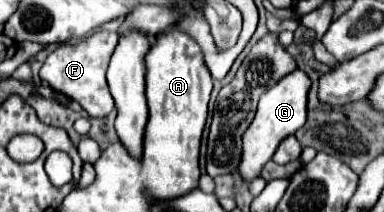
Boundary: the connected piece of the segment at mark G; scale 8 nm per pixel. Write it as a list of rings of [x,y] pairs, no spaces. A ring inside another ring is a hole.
[[[295,70],[295,72],[287,74],[285,78],[281,78],[273,88],[269,88],[261,96],[257,114],[255,114],[253,122],[249,124],[249,130],[245,130],[245,136],[243,136],[241,166],[237,168],[237,174],[241,176],[241,180],[253,182],[255,178],[259,178],[265,162],[269,162],[273,158],[273,154],[275,154],[277,146],[281,144],[281,140],[295,134],[305,124],[309,86],[311,86],[311,82],[309,82],[307,74],[303,74],[301,70]]]

